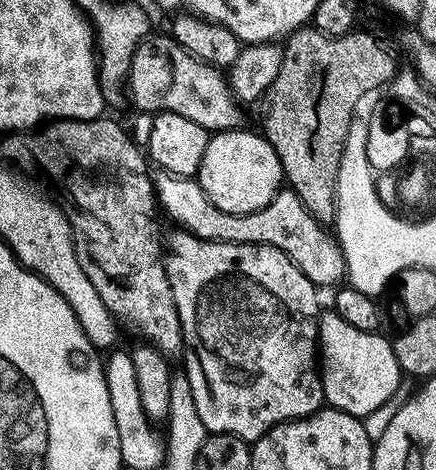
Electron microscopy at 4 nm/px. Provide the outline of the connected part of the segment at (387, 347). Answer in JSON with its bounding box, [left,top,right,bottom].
[318,309,402,417]

